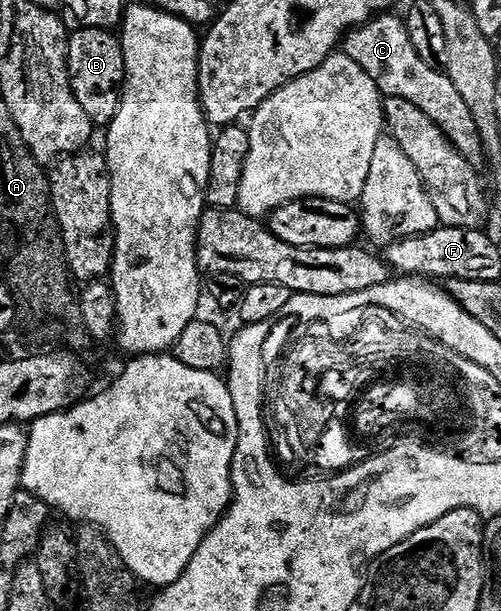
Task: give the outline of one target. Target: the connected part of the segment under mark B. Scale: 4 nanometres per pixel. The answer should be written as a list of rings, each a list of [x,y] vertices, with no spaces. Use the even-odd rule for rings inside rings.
[[[80,27],[68,37],[68,80],[72,86],[78,105],[90,117],[93,125],[107,125],[114,121],[120,108],[120,97],[124,94],[124,54],[119,38],[112,31],[103,31],[93,27]]]

